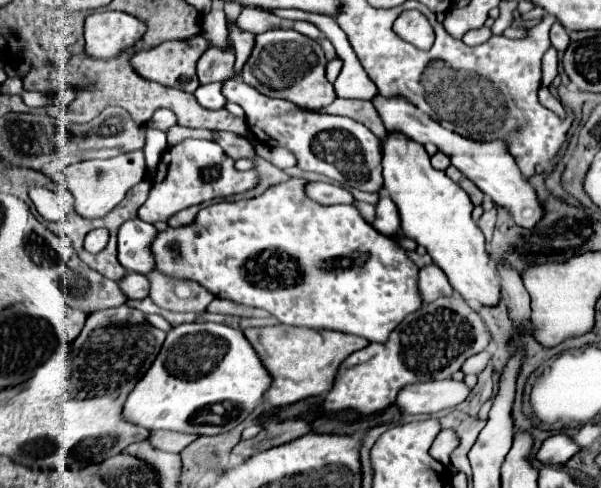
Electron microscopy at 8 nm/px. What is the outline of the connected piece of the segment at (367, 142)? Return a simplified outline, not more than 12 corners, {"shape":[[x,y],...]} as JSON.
{"shape":[[240,79],[222,93],[264,143],[346,187],[382,189],[380,139]]}

